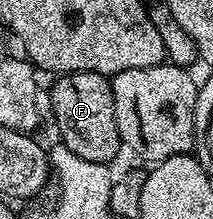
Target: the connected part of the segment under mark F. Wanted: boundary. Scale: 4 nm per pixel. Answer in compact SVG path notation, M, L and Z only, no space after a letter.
M69 72L56 80L59 81L51 88L51 116L59 131L58 139L77 158L110 165L121 149L110 79L96 72Z

